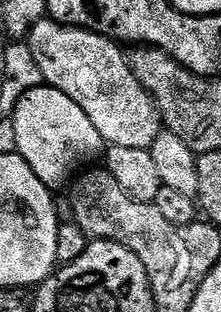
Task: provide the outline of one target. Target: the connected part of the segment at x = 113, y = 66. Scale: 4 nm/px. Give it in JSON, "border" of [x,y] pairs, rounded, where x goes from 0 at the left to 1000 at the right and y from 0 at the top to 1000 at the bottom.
{"border":[[[222,58],[190,61],[149,80],[122,109],[118,138],[199,244],[199,263],[244,276],[271,295],[294,295],[317,321],[353,333],[489,468],[674,481],[697,449],[738,426],[742,401],[706,327],[643,282],[611,224],[575,199],[575,176],[566,163],[548,163],[557,157],[538,138],[416,96],[299,83]]]}

